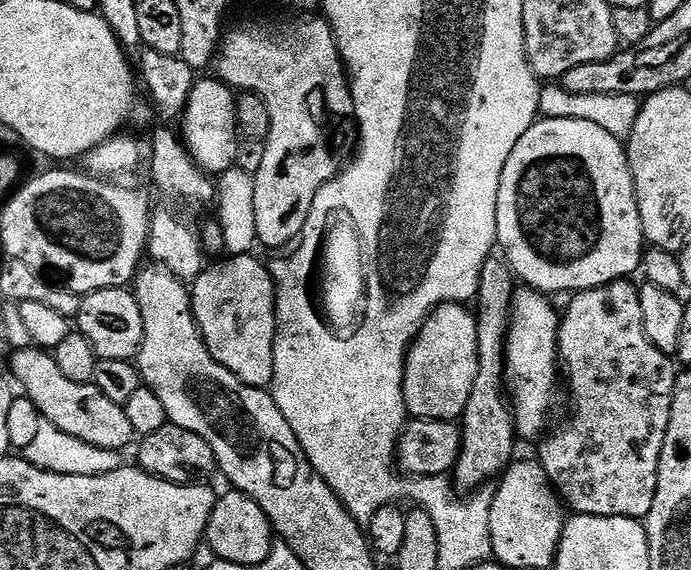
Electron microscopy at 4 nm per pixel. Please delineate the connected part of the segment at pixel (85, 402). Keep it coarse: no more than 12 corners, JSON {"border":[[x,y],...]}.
{"border":[[51,351],[11,354],[47,423],[99,448],[134,440],[124,405],[70,382]]}

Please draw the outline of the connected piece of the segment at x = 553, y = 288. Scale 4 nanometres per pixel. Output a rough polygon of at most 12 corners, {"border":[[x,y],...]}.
{"border":[[537,119],[498,186],[525,285],[631,277],[646,241],[625,145]]}

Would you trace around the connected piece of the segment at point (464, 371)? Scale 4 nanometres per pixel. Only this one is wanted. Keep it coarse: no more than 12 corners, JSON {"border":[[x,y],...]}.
{"border":[[467,303],[428,313],[404,359],[404,406],[459,421],[478,378]]}

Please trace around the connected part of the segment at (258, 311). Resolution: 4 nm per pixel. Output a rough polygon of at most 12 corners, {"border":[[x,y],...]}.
{"border":[[255,255],[191,281],[210,354],[250,387],[274,378],[276,283]]}

